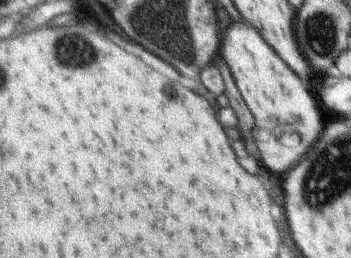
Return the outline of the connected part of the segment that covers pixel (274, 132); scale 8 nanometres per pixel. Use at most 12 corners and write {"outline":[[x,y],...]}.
{"outline":[[246,19],[217,62],[254,117],[258,164],[280,178],[322,131],[302,79]]}

